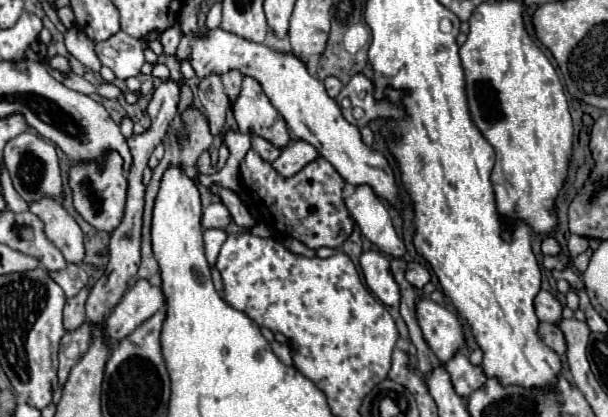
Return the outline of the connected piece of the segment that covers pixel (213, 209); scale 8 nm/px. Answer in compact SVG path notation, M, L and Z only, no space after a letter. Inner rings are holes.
M215 202L215 204L209 204L203 212L203 228L205 230L211 230L211 228L225 228L227 224L231 222L231 214L227 212L227 208L221 204L221 202Z

